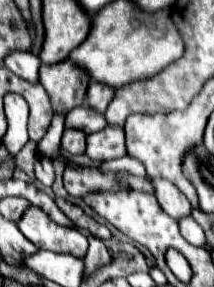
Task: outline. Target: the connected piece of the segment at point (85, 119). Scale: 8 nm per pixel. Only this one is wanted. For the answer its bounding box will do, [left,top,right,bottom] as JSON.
[66,107,106,133]

